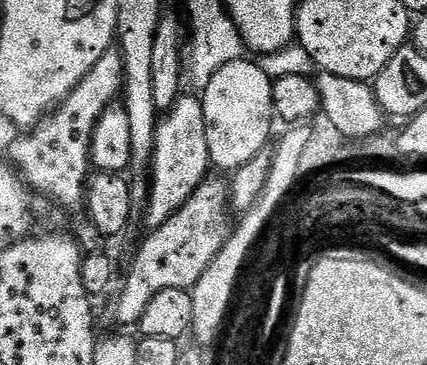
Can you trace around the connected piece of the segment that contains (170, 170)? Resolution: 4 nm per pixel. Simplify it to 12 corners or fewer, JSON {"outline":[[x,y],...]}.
{"outline":[[203,105],[160,116],[144,208],[161,227],[210,174]]}

